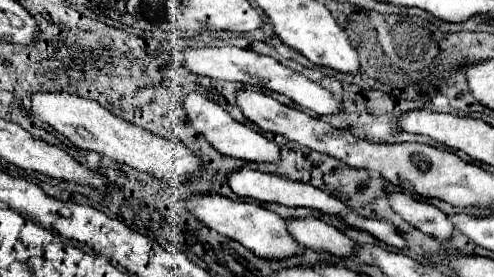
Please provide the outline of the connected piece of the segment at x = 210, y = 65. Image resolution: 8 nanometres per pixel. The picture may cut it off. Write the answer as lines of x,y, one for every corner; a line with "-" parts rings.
224,46
224,48
196,48
196,50
184,50
182,52
182,64
184,68
188,68
194,74
200,76
210,76
210,78
218,78
218,80
230,80
230,82
242,82
242,84
252,84
258,86
262,90
270,90
270,92
278,92
284,94
288,98
292,98
296,104
300,104
302,108
308,108
316,114
338,114
342,112
342,102
336,100
332,96
330,90
326,90
324,86
308,80
306,76
282,66
278,60
270,58
270,56
262,56
256,54
252,50
246,48
236,48
236,46

